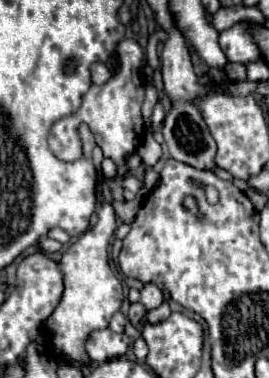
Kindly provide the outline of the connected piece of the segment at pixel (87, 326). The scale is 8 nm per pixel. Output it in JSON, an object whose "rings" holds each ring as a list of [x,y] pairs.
{"rings":[[[100,205],[96,223],[76,239],[60,257],[58,267],[64,279],[64,293],[54,309],[54,313],[46,319],[46,331],[48,331],[48,347],[56,357],[62,359],[76,359],[76,361],[88,361],[84,343],[86,337],[94,329],[108,327],[110,317],[120,309],[122,305],[122,285],[118,281],[108,263],[108,243],[110,237],[116,231],[116,215],[112,205]]]}

